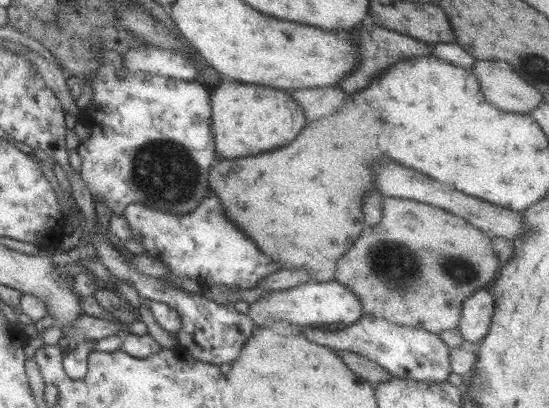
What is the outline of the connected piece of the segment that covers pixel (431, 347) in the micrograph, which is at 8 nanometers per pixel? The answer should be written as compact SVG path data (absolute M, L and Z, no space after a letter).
M363 315L355 323L337 331L322 331L313 326L301 326L300 332L307 340L329 347L333 351L353 351L377 363L398 378L420 382L447 382L451 371L450 348L440 335L421 328L409 328L388 320Z

